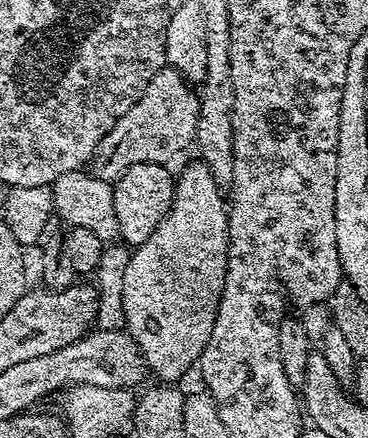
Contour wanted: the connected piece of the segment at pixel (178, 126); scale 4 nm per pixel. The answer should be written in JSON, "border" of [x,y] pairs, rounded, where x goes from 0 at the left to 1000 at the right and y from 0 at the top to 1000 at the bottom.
{"border":[[[459,148],[443,153],[435,167],[424,167],[424,176],[413,176],[413,185],[402,194],[402,203],[391,203],[380,231],[370,231],[359,240],[359,249],[348,249],[348,258],[337,258],[337,267],[326,267],[326,276],[315,276],[310,292],[283,313],[283,322],[272,326],[266,345],[253,358],[250,395],[266,409],[307,413],[323,409],[332,393],[359,377],[459,374],[465,370],[459,363],[478,361],[505,333],[527,326],[535,274],[538,219],[530,201],[508,189],[503,176],[478,155]]]}

